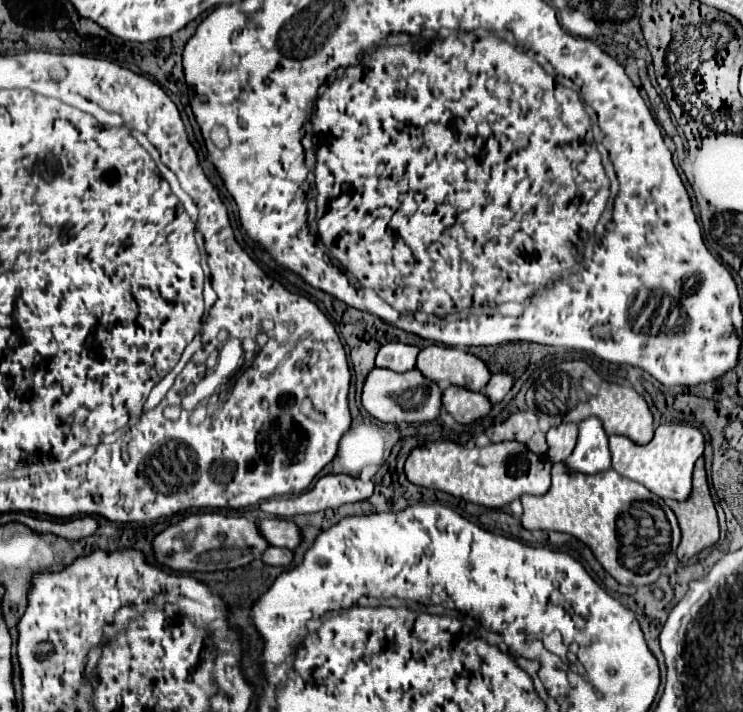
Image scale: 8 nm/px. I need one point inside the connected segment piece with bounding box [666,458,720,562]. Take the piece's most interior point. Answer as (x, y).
(696, 515)

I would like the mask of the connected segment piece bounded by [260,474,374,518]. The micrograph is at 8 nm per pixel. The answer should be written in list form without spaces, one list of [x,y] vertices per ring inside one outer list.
[[[326,474],[314,484],[312,490],[302,492],[302,494],[292,496],[292,498],[266,500],[260,508],[266,514],[276,516],[276,518],[292,518],[296,514],[314,514],[314,512],[322,512],[322,510],[328,510],[328,508],[338,508],[338,506],[344,506],[344,504],[360,502],[360,500],[370,498],[372,492],[374,492],[374,484],[372,482],[362,482],[362,480],[358,480],[354,476],[348,476],[348,474]]]

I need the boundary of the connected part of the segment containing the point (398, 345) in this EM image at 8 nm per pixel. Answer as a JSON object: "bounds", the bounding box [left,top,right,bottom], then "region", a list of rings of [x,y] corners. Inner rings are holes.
{"bounds":[376,342,420,372],"region":[[[390,342],[378,350],[376,356],[376,366],[378,368],[390,368],[396,372],[408,372],[416,366],[420,348],[402,344],[402,342]]]}

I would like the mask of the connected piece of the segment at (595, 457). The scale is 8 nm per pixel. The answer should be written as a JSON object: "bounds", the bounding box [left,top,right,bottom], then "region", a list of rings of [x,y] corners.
{"bounds":[562,418,610,474],"region":[[[586,418],[580,422],[578,440],[572,454],[562,462],[570,472],[598,474],[610,468],[608,434],[598,418]]]}

